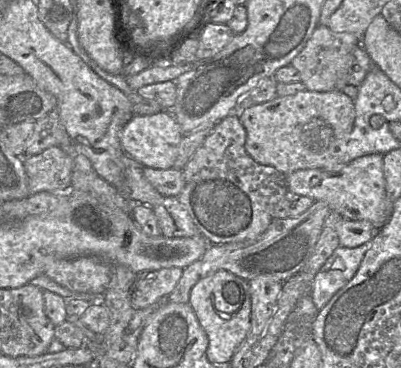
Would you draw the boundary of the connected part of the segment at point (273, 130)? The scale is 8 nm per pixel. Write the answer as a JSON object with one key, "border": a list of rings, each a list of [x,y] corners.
{"border":[[[304,90],[290,96],[253,105],[244,111],[234,112],[246,131],[245,150],[257,163],[272,166],[287,176],[303,169],[334,170],[343,167],[345,147],[355,121],[355,102],[342,91],[317,92]]]}

